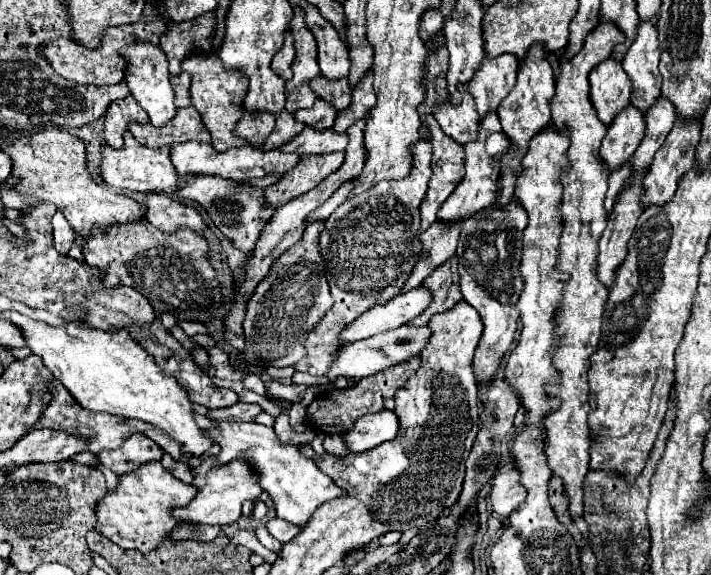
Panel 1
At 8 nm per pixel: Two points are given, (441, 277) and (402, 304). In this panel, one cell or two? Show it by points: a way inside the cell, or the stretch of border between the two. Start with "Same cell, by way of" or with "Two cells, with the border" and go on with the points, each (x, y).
Two cells, with the border (411, 324), (411, 321), (414, 321), (415, 317), (419, 317), (432, 303), (432, 293), (423, 284)

